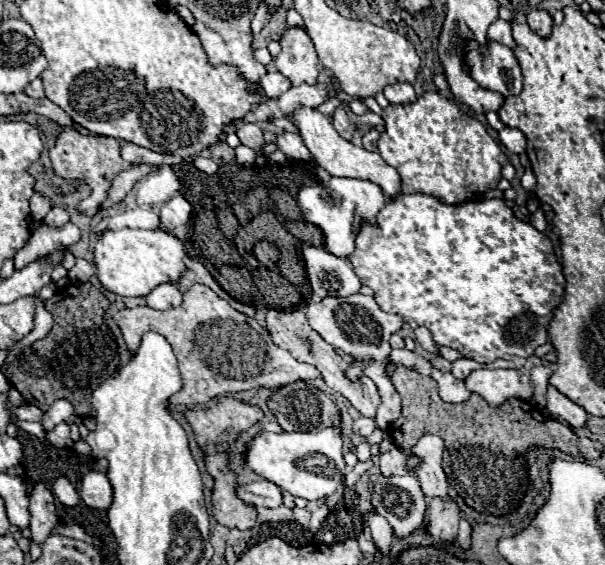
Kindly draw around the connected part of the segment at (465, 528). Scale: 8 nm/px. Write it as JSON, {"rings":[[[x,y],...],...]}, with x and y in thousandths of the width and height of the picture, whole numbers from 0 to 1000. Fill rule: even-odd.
{"rings":[[[760,920],[760,938],[757,938],[757,949],[754,949],[754,959],[764,970],[774,970],[777,966],[777,942],[780,942],[777,924],[774,920]]]}

